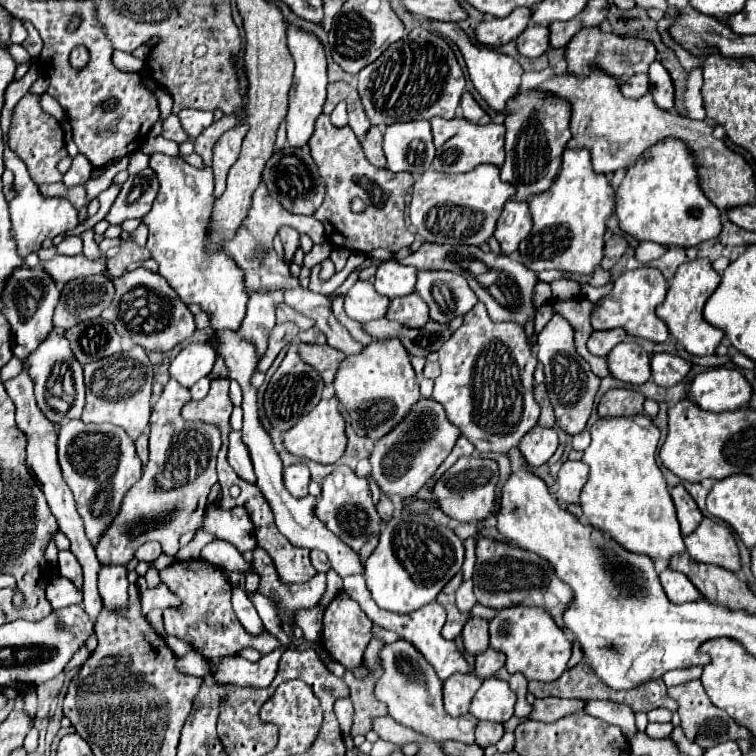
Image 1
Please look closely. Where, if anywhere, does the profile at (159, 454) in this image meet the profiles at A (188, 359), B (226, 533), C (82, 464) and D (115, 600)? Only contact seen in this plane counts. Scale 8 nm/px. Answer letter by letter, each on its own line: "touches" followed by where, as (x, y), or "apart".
A: touches (179, 382)
B: touches (204, 518)
C: touches (119, 505)
D: touches (113, 564)

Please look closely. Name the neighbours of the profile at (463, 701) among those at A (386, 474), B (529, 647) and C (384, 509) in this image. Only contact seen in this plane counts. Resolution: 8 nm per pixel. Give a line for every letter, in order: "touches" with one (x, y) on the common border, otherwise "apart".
A: apart
B: apart
C: apart

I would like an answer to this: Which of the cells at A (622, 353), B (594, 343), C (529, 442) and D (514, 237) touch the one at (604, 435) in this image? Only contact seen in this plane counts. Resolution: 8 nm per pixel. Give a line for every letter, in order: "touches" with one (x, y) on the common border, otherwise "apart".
A: apart
B: apart
C: apart
D: apart

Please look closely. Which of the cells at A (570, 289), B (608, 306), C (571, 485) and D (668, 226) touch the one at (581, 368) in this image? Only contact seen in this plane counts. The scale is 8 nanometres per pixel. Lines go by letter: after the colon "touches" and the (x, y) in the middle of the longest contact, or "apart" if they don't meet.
A: apart
B: apart
C: apart
D: apart

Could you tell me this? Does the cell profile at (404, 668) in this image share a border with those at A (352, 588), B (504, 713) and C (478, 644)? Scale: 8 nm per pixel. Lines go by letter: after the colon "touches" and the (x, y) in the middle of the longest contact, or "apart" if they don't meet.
A: touches (424, 657)
B: touches (473, 715)
C: apart

